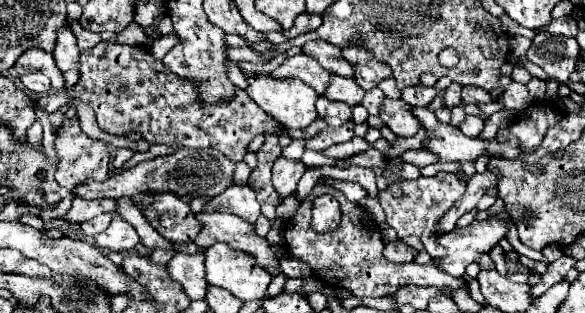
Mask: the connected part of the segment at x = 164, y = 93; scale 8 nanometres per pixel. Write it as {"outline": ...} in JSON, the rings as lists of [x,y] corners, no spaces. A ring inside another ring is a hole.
{"outline":[[[100,42],[94,48],[80,52],[80,82],[70,96],[86,102],[96,112],[96,120],[104,132],[118,136],[140,132],[150,144],[164,144],[174,150],[182,146],[212,146],[234,162],[244,158],[246,146],[256,134],[280,134],[276,120],[258,108],[246,90],[238,90],[230,104],[204,104],[186,86],[192,84],[190,80],[174,76],[164,68],[162,60],[156,60],[146,50],[146,46]]]}

